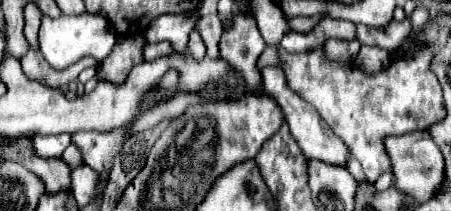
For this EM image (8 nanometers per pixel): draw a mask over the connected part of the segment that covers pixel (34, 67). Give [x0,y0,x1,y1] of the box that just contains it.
[21,50,98,92]

